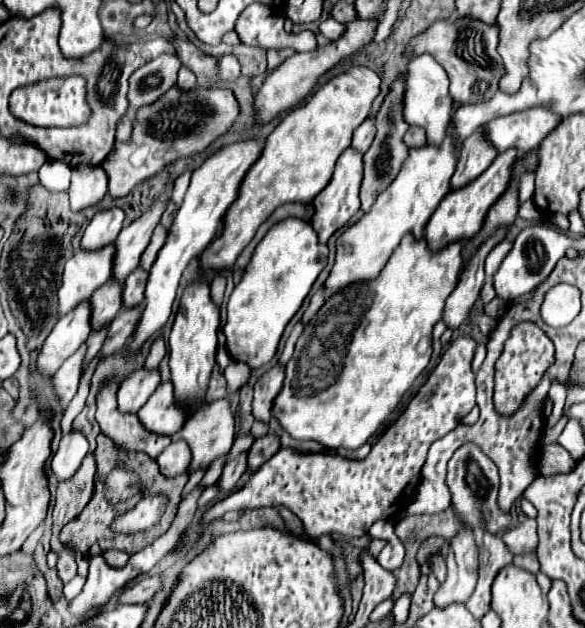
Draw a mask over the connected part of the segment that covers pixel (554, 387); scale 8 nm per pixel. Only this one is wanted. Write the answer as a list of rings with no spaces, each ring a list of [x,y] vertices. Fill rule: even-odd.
[[[553,381],[548,393],[548,397],[553,402],[552,413],[546,420],[546,425],[548,427],[554,426],[560,420],[563,414],[566,396],[567,391],[565,386],[558,381]]]

